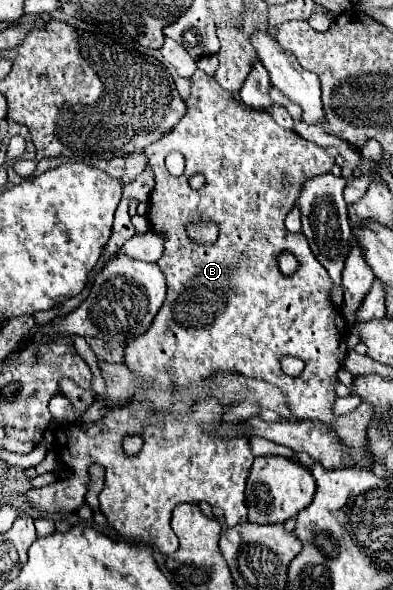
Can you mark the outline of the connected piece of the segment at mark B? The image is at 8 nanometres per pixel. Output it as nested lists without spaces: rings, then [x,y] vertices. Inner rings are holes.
[[[197,70],[191,76],[191,84],[191,96],[185,100],[185,116],[167,134],[143,150],[149,160],[147,164],[155,172],[155,188],[151,192],[151,206],[147,216],[153,230],[165,236],[165,252],[157,264],[167,280],[167,298],[151,322],[151,328],[127,346],[125,364],[141,378],[147,378],[151,388],[139,400],[107,410],[101,422],[73,424],[73,428],[71,424],[61,426],[55,432],[53,452],[73,472],[73,478],[61,478],[47,488],[33,488],[25,494],[29,504],[41,514],[75,512],[85,502],[89,466],[93,462],[101,464],[105,466],[105,486],[99,494],[99,506],[107,522],[123,538],[149,544],[163,554],[177,550],[177,538],[171,530],[171,512],[181,502],[197,504],[205,500],[211,506],[221,506],[225,510],[227,526],[247,522],[243,492],[249,468],[253,464],[249,442],[247,438],[219,440],[209,436],[203,428],[221,424],[225,406],[215,398],[191,398],[191,394],[197,392],[199,382],[211,378],[215,372],[239,372],[243,376],[259,378],[277,386],[287,396],[287,406],[295,420],[319,420],[335,430],[341,446],[345,448],[343,452],[351,458],[353,466],[367,466],[373,458],[367,446],[367,428],[373,418],[373,406],[361,404],[347,416],[337,416],[333,412],[337,398],[337,370],[343,366],[343,358],[347,354],[347,332],[341,324],[347,322],[329,300],[331,278],[313,256],[305,236],[301,232],[289,232],[283,224],[287,212],[295,206],[305,180],[331,172],[335,158],[331,158],[325,148],[303,140],[291,130],[281,128],[267,112],[243,110],[239,102],[231,94],[223,92],[215,78],[207,76],[205,72]],[[175,150],[185,156],[183,176],[173,176],[165,168],[165,156]],[[195,172],[205,176],[205,184],[199,190],[193,190],[187,184],[187,178]],[[191,222],[215,222],[219,226],[219,238],[215,244],[193,242],[185,232],[185,224]],[[281,252],[291,252],[299,260],[295,274],[283,276],[279,272],[277,258]],[[281,356],[301,358],[305,362],[301,376],[287,376],[279,364]],[[125,434],[143,436],[145,444],[137,456],[127,456],[123,452],[121,438]]]

